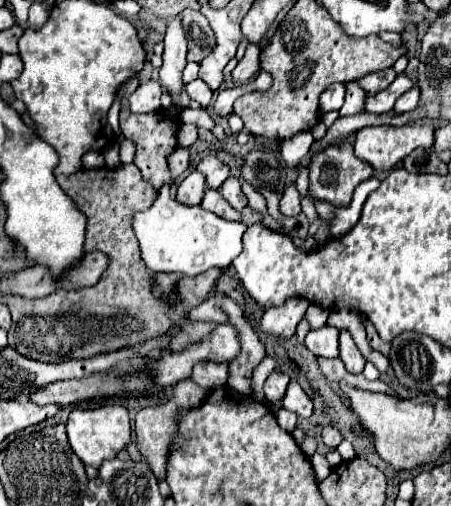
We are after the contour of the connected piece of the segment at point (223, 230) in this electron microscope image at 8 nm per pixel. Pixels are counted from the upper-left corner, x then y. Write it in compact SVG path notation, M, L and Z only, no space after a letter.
M163 186L151 210L143 210L133 216L133 230L141 246L141 258L149 270L197 276L213 266L227 268L233 262L233 258L241 252L241 238L247 224L219 218L201 206L185 206L171 200L169 186Z

